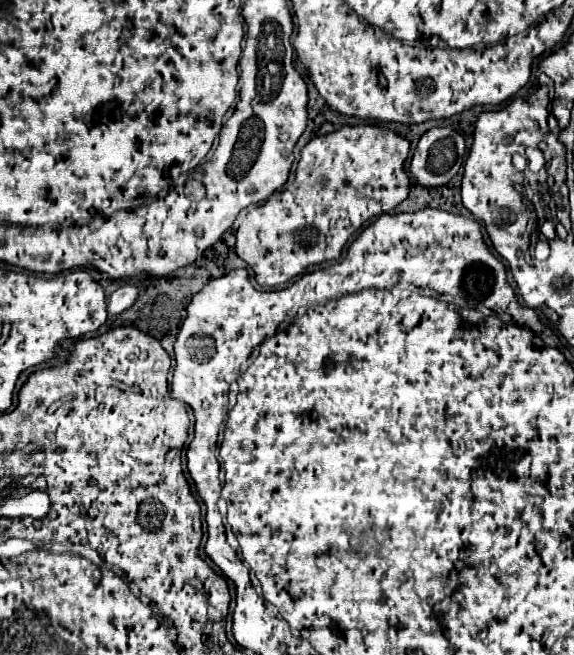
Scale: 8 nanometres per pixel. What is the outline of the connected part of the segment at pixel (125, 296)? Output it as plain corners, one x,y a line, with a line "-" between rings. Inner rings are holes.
122,283
108,299
108,313
118,315
118,313
130,309
136,299
138,299
138,287
132,283

